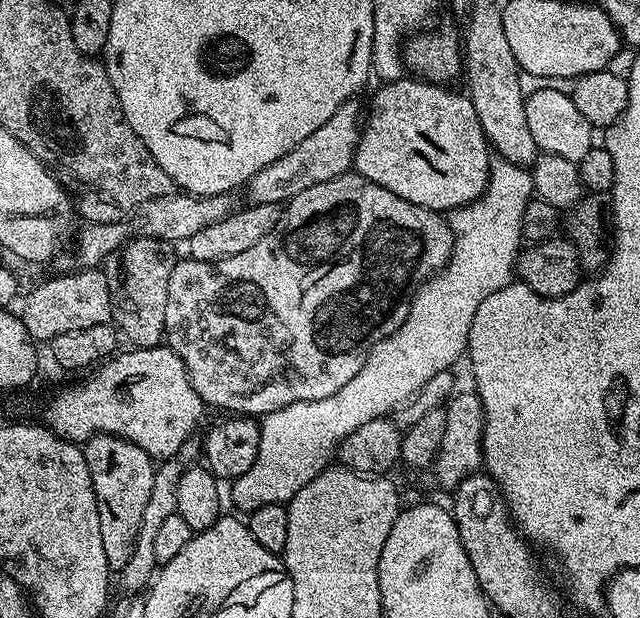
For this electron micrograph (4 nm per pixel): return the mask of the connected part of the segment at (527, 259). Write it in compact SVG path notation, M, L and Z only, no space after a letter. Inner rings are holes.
M591 192L583 195L574 205L570 216L565 217L564 232L574 239L555 238L540 240L523 247L518 254L516 276L541 296L563 296L571 292L583 279L582 264L578 261L578 252L586 256L594 270L605 268L608 259L608 229L612 224L612 196L610 192ZM571 215L571 216L570 216ZM530 247L530 248L529 248Z

